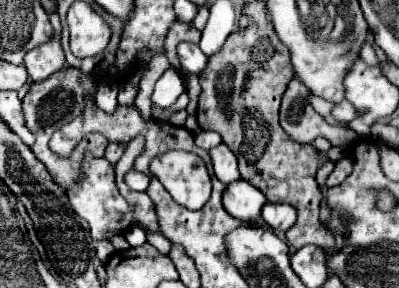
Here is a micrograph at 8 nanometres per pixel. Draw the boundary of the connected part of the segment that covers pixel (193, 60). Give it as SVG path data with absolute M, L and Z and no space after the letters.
M181 42L177 46L177 54L179 54L179 62L181 66L191 72L191 74L201 74L207 66L207 56L201 52L201 48L197 44L191 42Z

